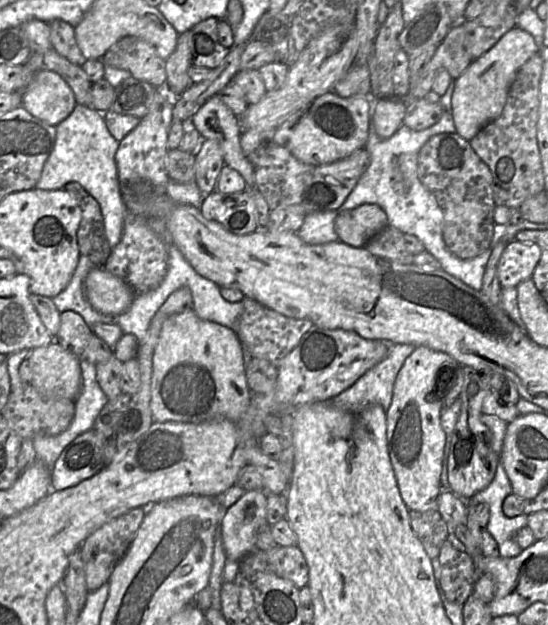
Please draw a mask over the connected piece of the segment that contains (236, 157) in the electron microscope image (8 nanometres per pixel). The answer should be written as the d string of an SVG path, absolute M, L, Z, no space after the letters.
M218 94L208 99L191 117L190 123L204 138L218 142L225 164L241 174L248 188L255 186L253 167L240 145L239 118L224 104Z

